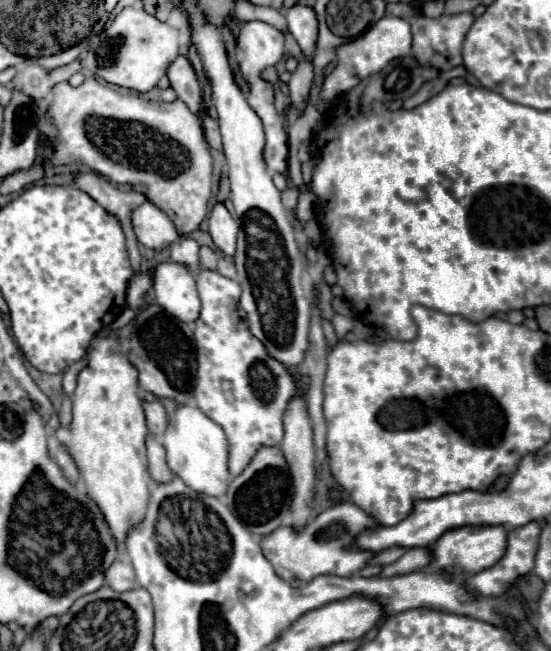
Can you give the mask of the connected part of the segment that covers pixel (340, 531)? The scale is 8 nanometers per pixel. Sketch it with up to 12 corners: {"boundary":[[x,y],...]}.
{"boundary":[[352,502],[318,514],[302,530],[262,538],[284,580],[352,576],[368,552],[344,552],[374,520]]}

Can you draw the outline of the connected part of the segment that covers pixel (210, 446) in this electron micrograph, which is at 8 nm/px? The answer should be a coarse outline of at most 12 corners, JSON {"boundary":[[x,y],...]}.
{"boundary":[[180,406],[162,436],[168,466],[192,490],[228,490],[228,440]]}

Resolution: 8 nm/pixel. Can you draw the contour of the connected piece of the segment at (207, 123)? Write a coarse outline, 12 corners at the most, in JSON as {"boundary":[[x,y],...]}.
{"boundary":[[204,118],[204,136],[214,150],[222,150],[218,122]]}

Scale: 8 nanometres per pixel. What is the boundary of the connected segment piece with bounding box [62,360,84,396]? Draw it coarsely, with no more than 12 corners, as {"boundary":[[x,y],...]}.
{"boundary":[[84,360],[72,364],[64,372],[62,390],[72,396],[76,388],[78,370],[84,366]]}

